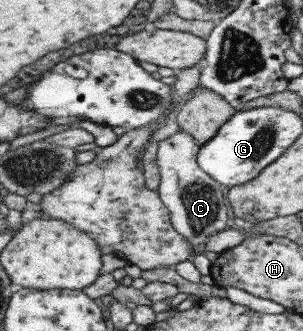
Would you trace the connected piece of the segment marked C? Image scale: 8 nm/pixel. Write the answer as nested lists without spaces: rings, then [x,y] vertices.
[[[185,130],[175,131],[156,146],[160,175],[160,186],[156,191],[168,209],[173,229],[189,243],[191,249],[230,226],[227,203],[221,193],[223,186],[199,169],[195,161],[197,150],[196,141]]]

